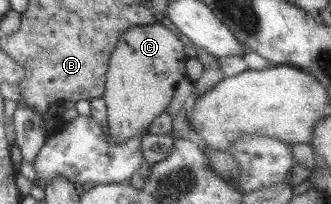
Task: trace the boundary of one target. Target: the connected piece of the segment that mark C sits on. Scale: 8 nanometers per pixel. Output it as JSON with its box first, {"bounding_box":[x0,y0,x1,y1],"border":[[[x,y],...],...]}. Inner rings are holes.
{"bounding_box":[100,23,188,145],"border":[[[161,23],[131,25],[119,35],[107,65],[105,88],[100,96],[106,106],[111,143],[118,145],[141,133],[158,114],[165,111],[177,82],[186,77],[188,56],[184,54],[183,46],[179,37]]]}

